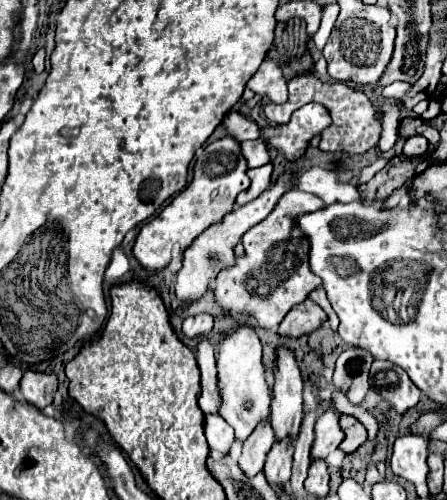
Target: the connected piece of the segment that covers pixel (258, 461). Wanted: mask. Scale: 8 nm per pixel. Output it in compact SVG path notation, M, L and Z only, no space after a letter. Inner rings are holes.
M268 419L260 421L258 427L254 429L254 433L244 441L242 453L238 457L238 465L242 467L246 477L252 477L264 469L266 453L274 441L276 441L276 435L274 435L270 421Z

